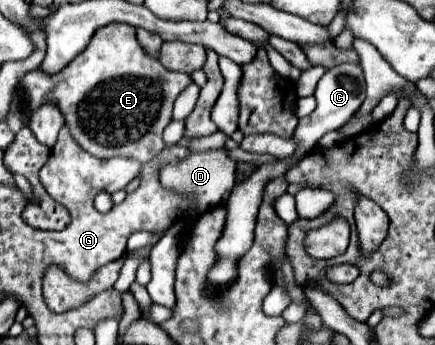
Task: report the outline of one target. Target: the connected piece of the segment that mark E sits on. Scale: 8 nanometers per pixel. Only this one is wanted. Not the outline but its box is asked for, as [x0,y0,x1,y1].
[16,23,192,163]

